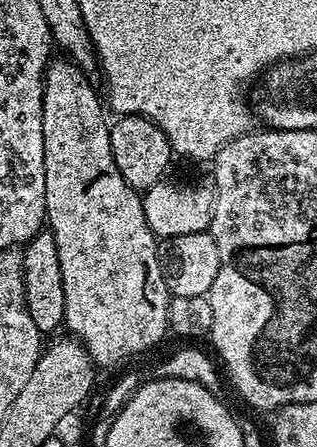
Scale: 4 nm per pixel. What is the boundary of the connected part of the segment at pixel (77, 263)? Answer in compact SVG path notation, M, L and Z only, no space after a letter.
M70 59L52 60L51 64L47 66L47 74L43 80L43 134L45 135L45 207L47 208L46 224L49 226L49 232L53 235L53 239L57 243L57 259L61 259L61 279L65 283L65 315L63 320L65 322L65 329L68 329L68 334L74 335L81 342L84 349L86 349L88 355L90 355L92 362L96 366L102 367L102 365L119 365L122 361L127 361L130 357L135 357L138 353L143 353L146 349L151 349L163 336L168 336L169 330L167 328L167 312L169 311L169 303L171 297L167 291L167 278L165 276L164 266L159 265L159 253L155 250L155 243L157 243L157 237L151 232L149 223L146 222L145 211L143 210L143 198L140 190L134 189L133 186L121 175L121 171L117 171L117 163L113 159L113 151L111 150L111 130L109 128L109 117L103 114L104 102L101 100L101 93L91 86L92 78L88 74L84 73L82 69L79 69L73 64Z

